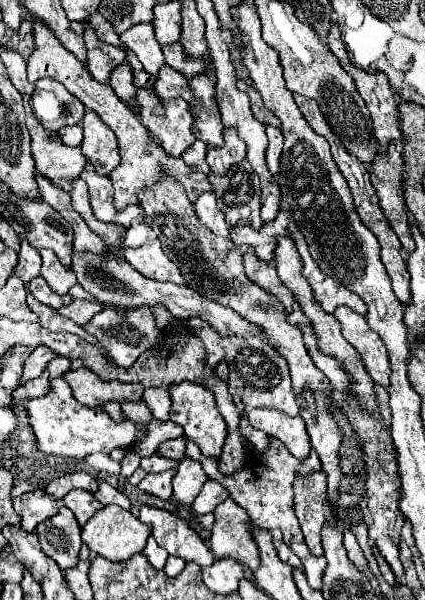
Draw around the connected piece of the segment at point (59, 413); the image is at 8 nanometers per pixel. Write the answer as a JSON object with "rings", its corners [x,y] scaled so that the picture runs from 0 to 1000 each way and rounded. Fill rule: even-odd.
{"rings":[[[148,627],[125,630],[120,650],[96,663],[68,667],[59,680],[68,687],[68,700],[73,700],[73,710],[87,727],[87,743],[106,757],[144,757],[153,763],[191,767],[219,753],[256,757],[266,747],[313,743],[341,723],[341,717],[327,717],[308,700],[299,700],[289,707],[271,707],[247,690],[247,683],[219,683],[219,680],[186,673],[172,660],[167,643],[158,640],[158,633]]]}

